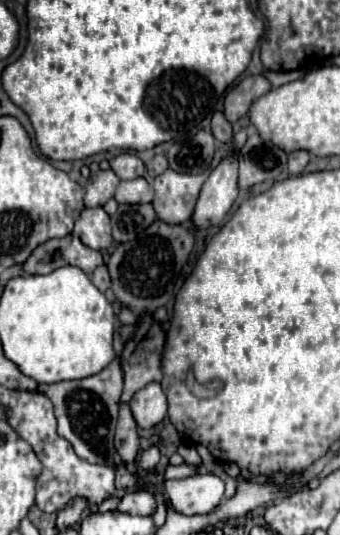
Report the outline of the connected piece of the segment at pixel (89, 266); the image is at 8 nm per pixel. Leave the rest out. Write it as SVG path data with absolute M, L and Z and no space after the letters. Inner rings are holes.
M65 236L49 240L33 250L33 254L23 262L25 274L51 274L63 266L79 266L85 274L93 274L97 266L103 264L103 256L89 246L83 246L79 238Z

